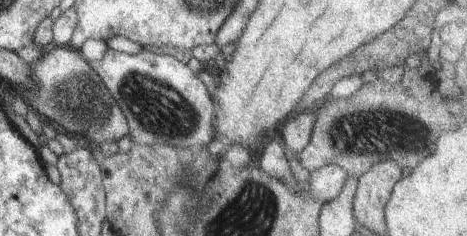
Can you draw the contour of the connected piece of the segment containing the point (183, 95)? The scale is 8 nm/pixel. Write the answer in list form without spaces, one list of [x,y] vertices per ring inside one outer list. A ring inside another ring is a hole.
[[[108,48],[104,57],[89,64],[101,77],[130,123],[129,134],[134,144],[192,149],[192,147],[206,147],[216,137],[212,129],[212,113],[216,111],[216,103],[208,95],[204,83],[197,77],[196,67],[193,64],[184,64],[172,55],[146,48],[136,54],[127,54]]]

